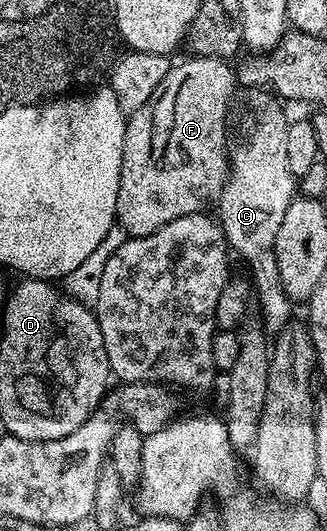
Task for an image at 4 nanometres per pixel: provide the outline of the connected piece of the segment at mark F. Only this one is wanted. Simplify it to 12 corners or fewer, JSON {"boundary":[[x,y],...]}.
{"boundary":[[227,59],[173,63],[131,113],[116,224],[215,205],[230,171]]}

